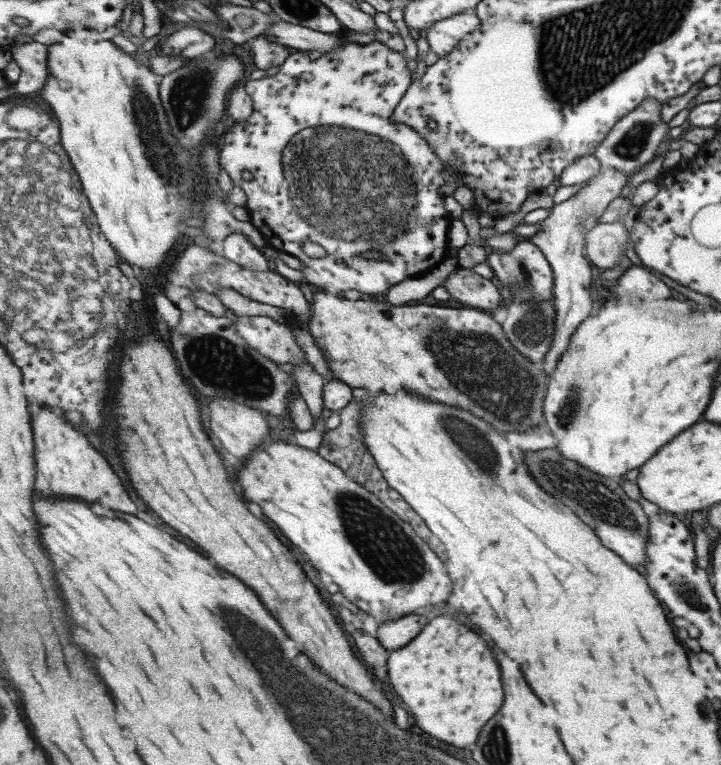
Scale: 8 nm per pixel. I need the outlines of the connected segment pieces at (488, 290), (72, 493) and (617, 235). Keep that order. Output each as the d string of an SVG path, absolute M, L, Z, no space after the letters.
M457 266L443 286L456 300L483 311L495 310L503 302L501 290L491 279L479 276L471 267Z
M43 405L32 420L37 452L37 490L45 496L81 498L85 502L97 502L111 510L137 514L137 504L131 500L121 478L111 468L105 456L89 444L89 440L65 420L59 410Z
M623 221L595 223L584 233L585 254L594 266L611 268L625 252L625 239Z

